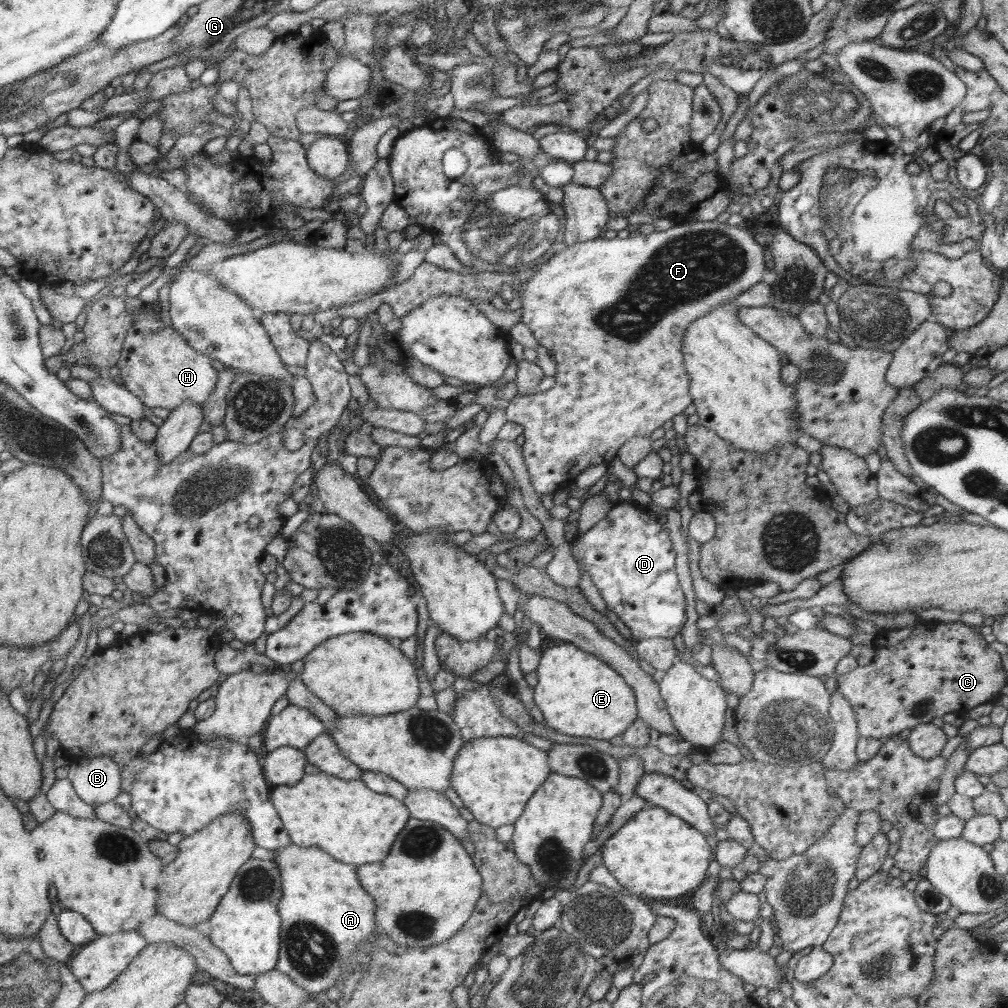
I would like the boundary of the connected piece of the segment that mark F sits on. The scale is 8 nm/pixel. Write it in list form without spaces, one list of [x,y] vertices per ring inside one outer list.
[[[716,220],[676,224],[664,232],[655,231],[650,235],[640,234],[623,239],[619,237],[606,239],[605,236],[600,236],[594,240],[563,246],[546,263],[538,266],[538,270],[532,275],[532,278],[522,284],[524,288],[519,297],[520,303],[522,303],[521,322],[528,326],[539,344],[552,352],[556,361],[555,384],[549,391],[514,396],[504,412],[507,421],[520,424],[523,428],[522,436],[525,438],[525,442],[521,446],[523,457],[527,464],[530,482],[539,494],[539,499],[543,494],[557,491],[559,488],[568,488],[590,466],[598,466],[598,464],[607,466],[617,456],[619,448],[626,441],[642,438],[642,436],[650,437],[656,429],[662,427],[666,420],[674,418],[676,414],[680,414],[687,406],[690,406],[692,402],[689,393],[690,377],[686,372],[681,351],[683,336],[689,324],[699,316],[708,314],[718,305],[734,304],[742,292],[746,292],[748,288],[752,288],[762,281],[765,270],[764,249],[754,239],[752,230],[746,230],[741,225],[721,224]]]

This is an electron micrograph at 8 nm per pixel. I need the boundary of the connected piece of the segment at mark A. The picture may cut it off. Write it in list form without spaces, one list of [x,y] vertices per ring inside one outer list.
[[[290,843],[274,851],[273,861],[281,874],[282,900],[277,907],[281,918],[279,957],[275,968],[286,974],[299,987],[310,994],[324,995],[326,989],[334,986],[342,973],[357,967],[361,950],[375,939],[381,930],[375,919],[374,899],[359,883],[356,868],[342,864],[322,852],[320,848],[302,848]]]

